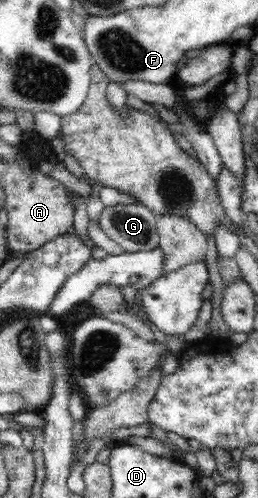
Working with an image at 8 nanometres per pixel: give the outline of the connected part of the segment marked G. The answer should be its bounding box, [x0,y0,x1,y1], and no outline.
[97,203,160,252]

